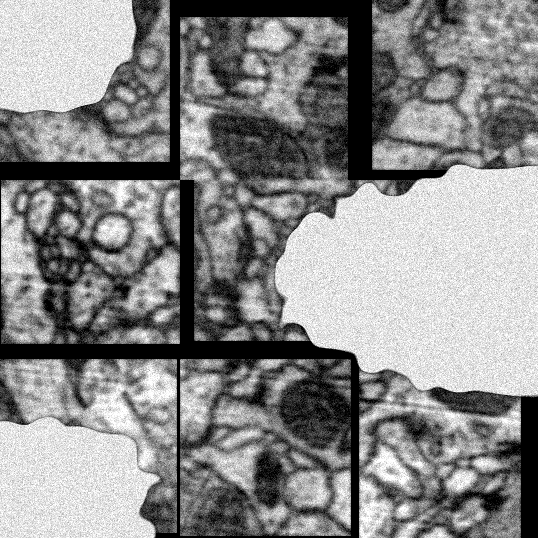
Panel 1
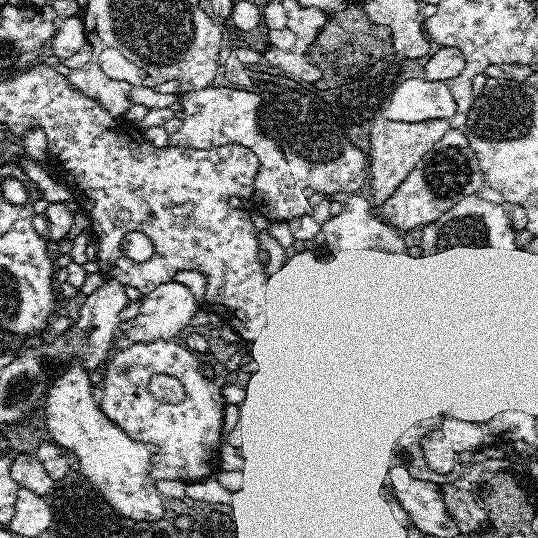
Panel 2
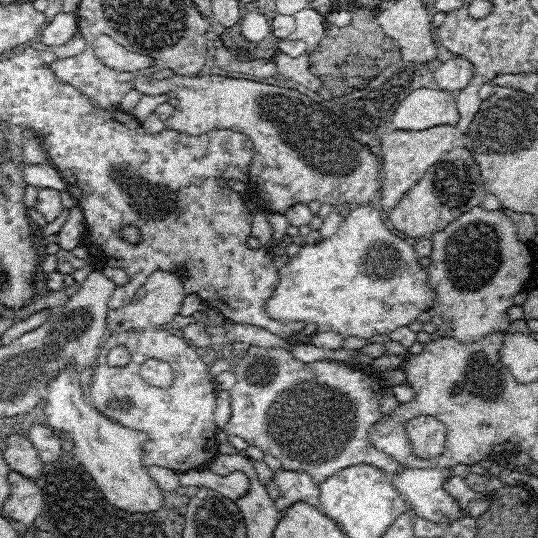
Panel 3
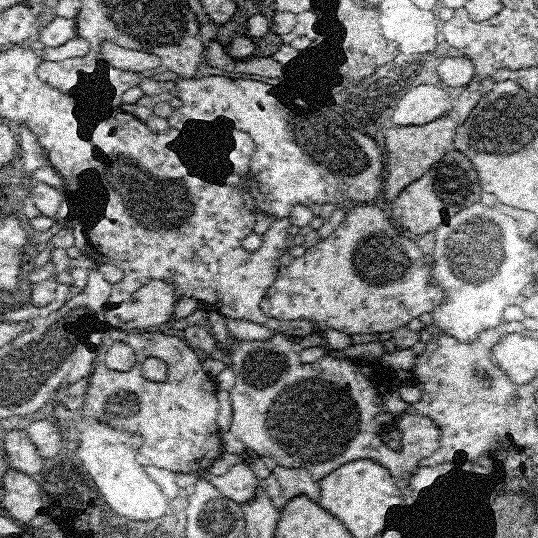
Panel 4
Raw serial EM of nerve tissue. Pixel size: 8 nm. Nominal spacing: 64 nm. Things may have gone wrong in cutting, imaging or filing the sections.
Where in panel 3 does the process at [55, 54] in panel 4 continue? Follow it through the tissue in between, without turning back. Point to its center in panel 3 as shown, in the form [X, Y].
[74, 47]

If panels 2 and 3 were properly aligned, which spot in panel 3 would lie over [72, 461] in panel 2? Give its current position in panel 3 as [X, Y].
[65, 448]

